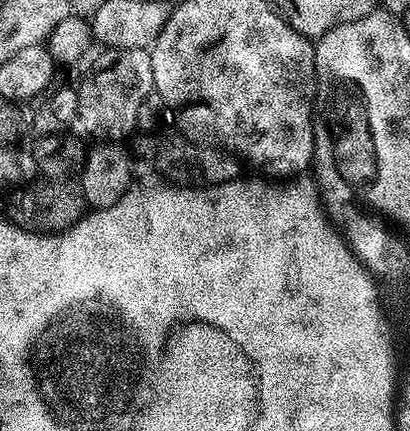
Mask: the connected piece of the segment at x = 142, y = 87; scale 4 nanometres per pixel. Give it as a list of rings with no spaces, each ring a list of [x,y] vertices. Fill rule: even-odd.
[[[129,49],[118,52],[108,67],[95,71],[79,92],[79,117],[77,127],[84,136],[92,135],[95,141],[123,141],[136,134],[137,113],[141,113],[141,105],[155,90],[153,81],[153,61],[150,50]]]

